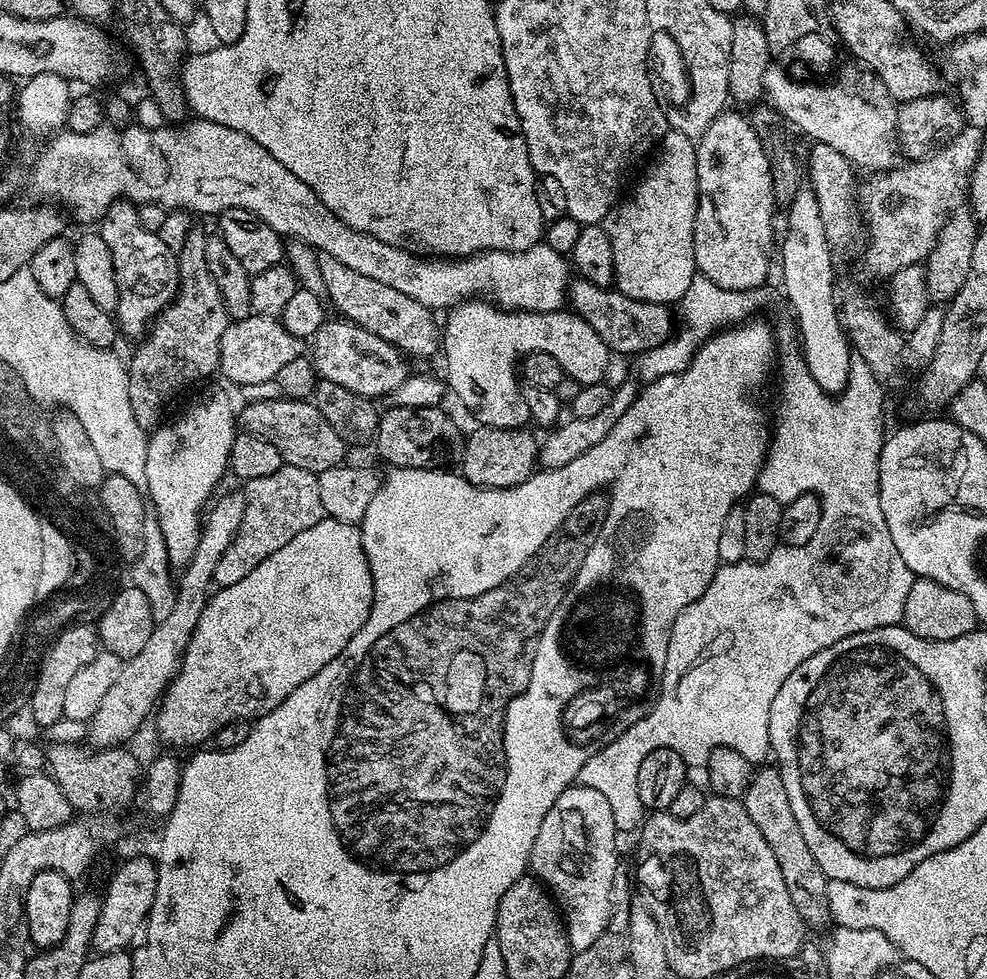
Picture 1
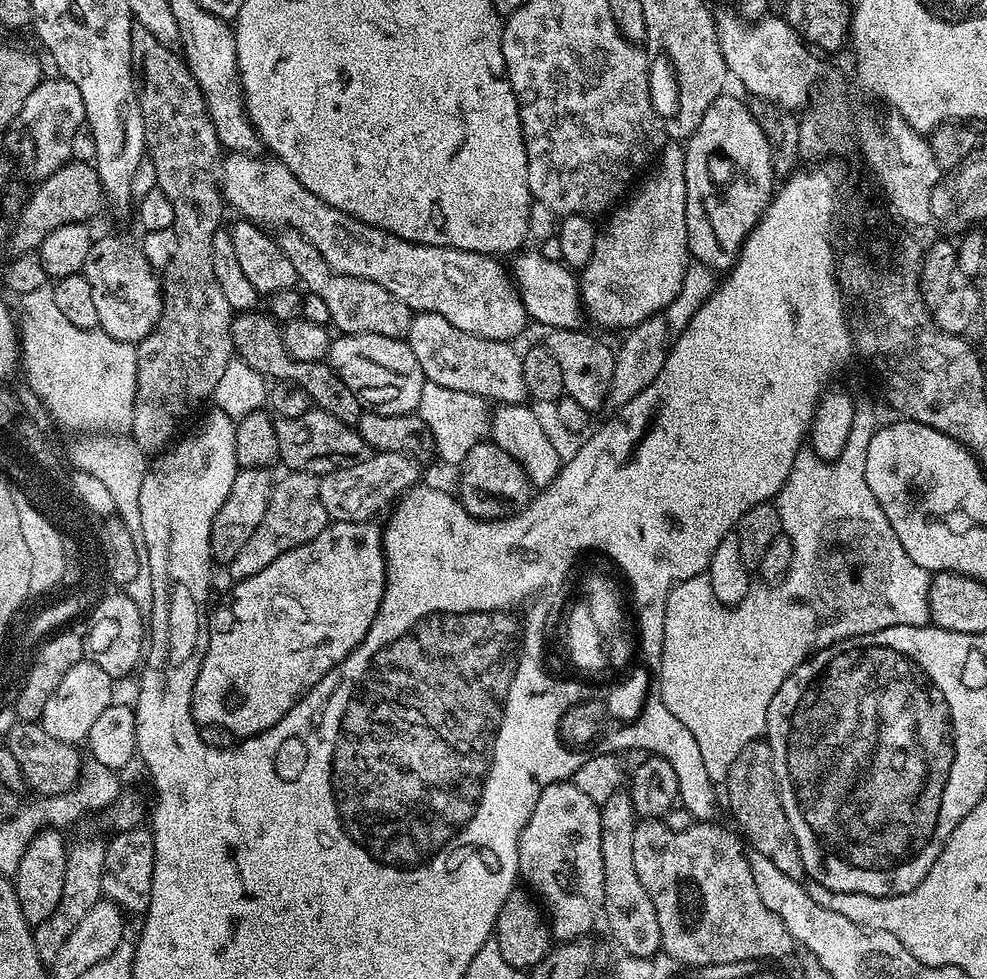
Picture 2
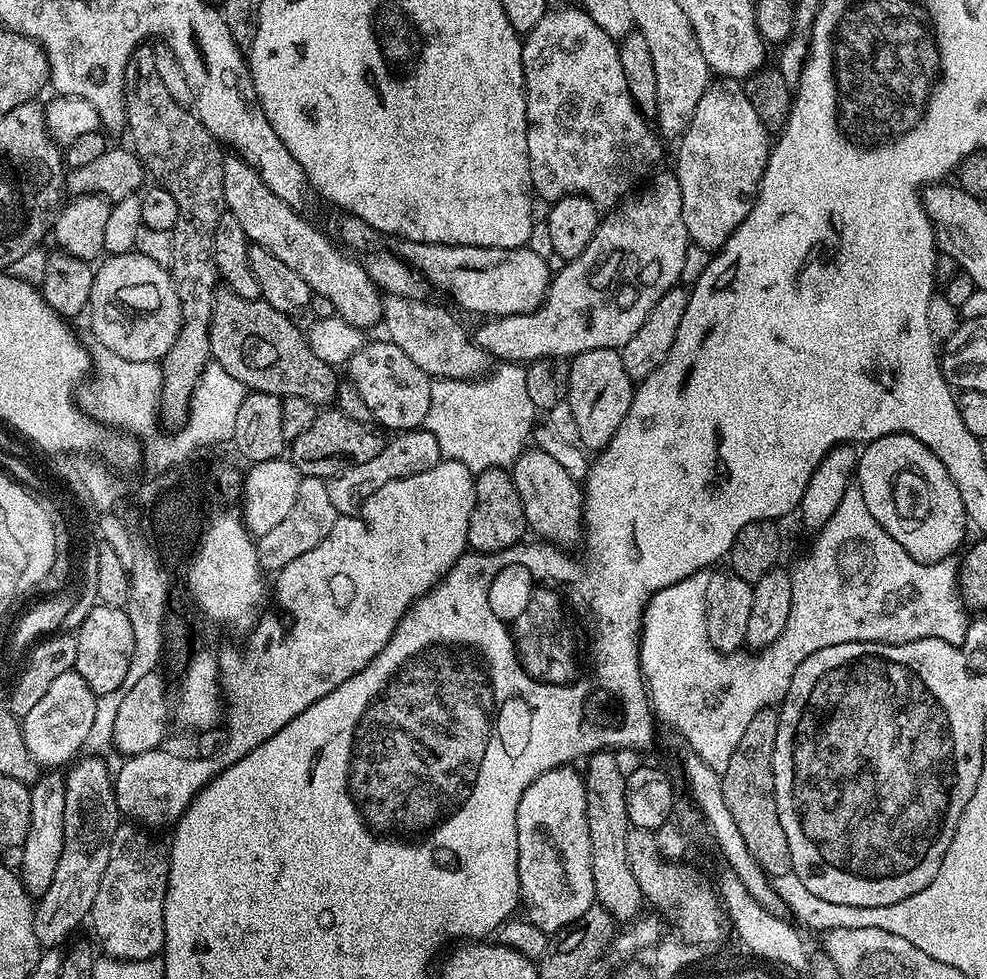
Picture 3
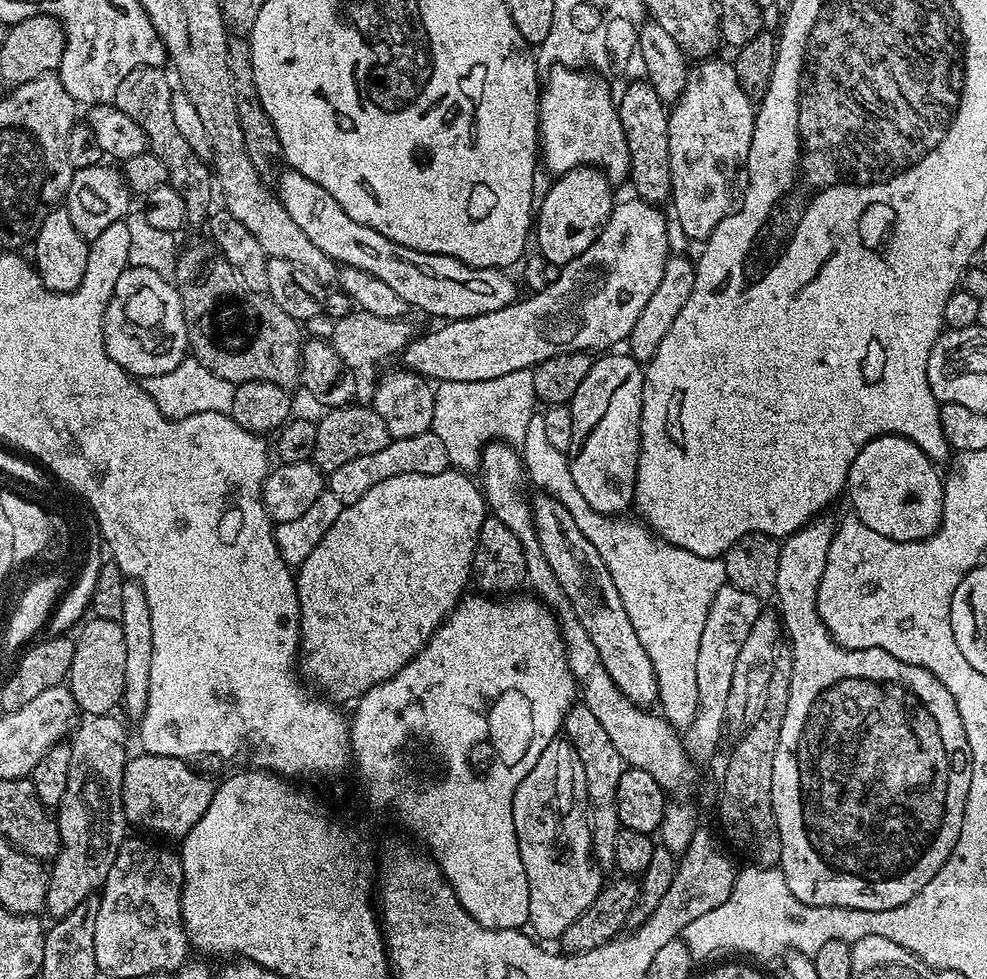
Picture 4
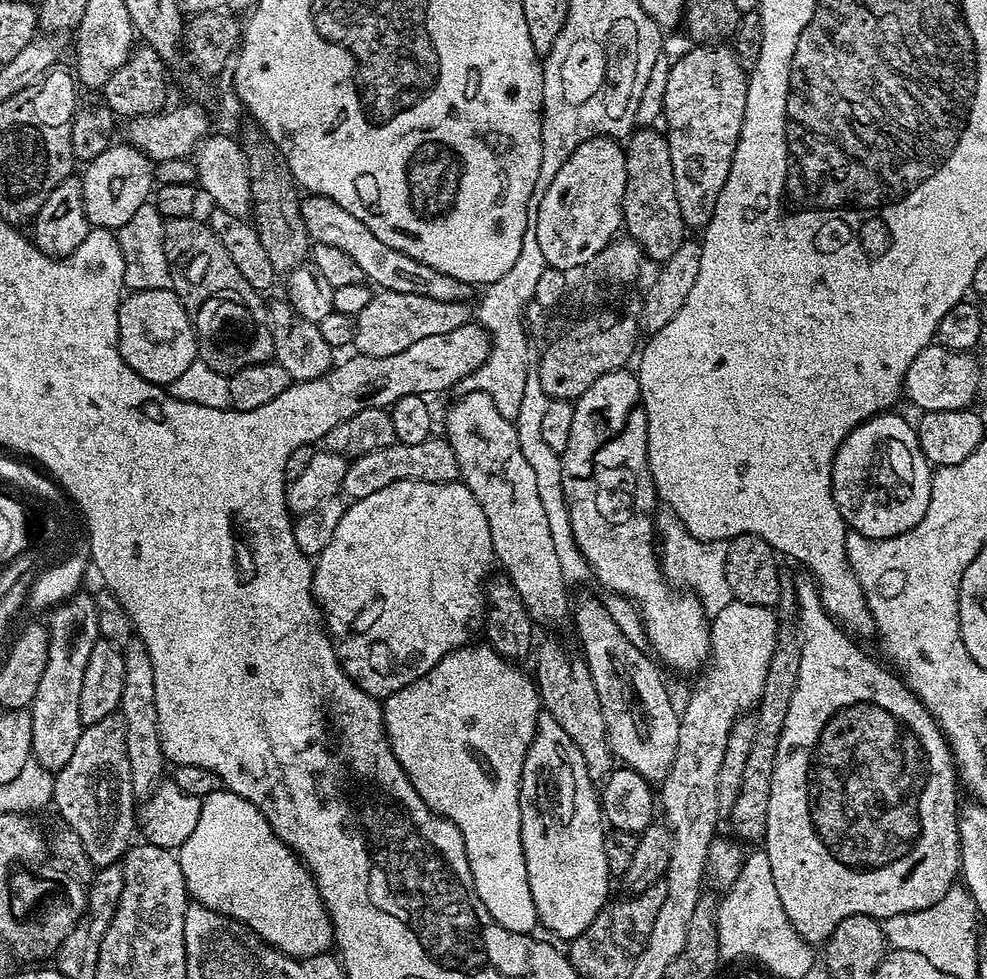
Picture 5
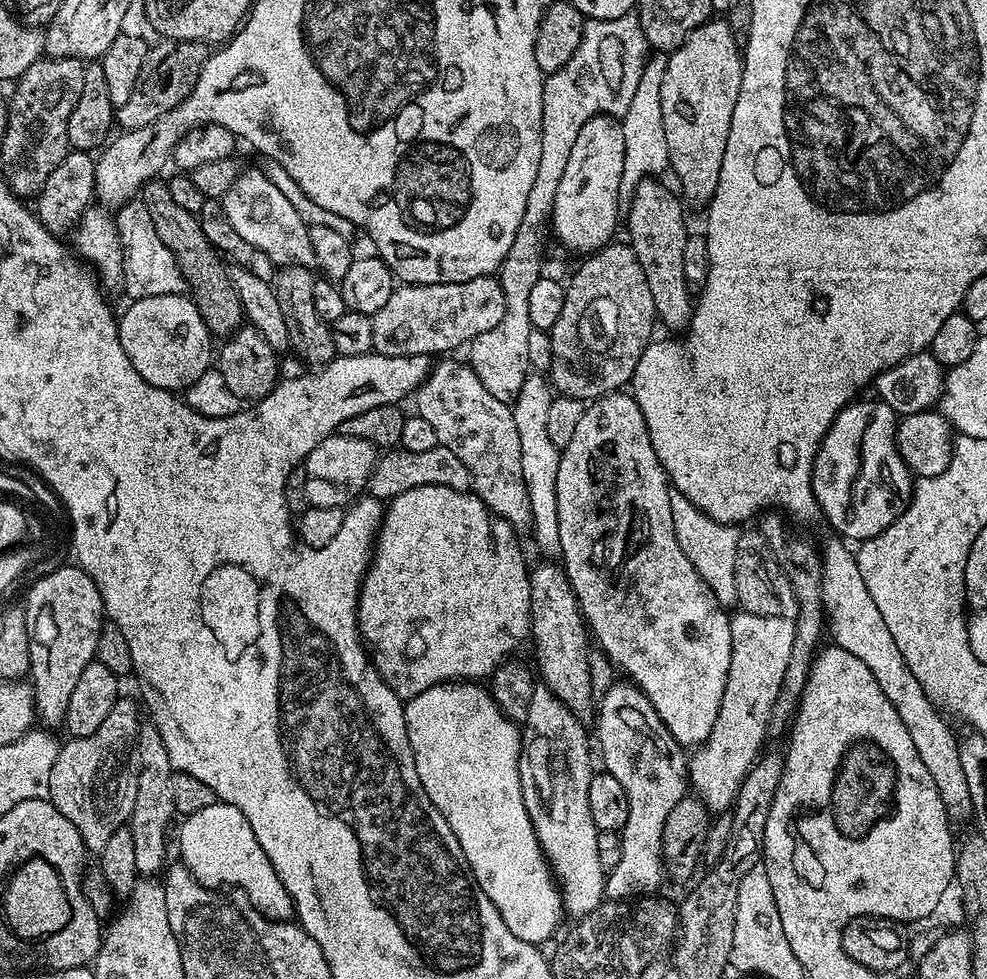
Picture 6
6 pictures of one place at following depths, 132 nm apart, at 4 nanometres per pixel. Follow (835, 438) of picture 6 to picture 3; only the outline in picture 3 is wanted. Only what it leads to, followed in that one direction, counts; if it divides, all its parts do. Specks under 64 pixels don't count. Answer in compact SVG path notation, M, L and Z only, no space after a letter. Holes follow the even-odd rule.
M890 434L886 438L871 440L863 445L858 456L854 473L855 483L862 490L862 498L866 502L866 510L914 558L923 564L933 564L939 560L955 557L961 551L960 543L964 535L970 532L970 521L962 506L962 494L958 494L958 486L954 486L954 478L946 472L946 466L938 462L938 458L918 438L906 434Z

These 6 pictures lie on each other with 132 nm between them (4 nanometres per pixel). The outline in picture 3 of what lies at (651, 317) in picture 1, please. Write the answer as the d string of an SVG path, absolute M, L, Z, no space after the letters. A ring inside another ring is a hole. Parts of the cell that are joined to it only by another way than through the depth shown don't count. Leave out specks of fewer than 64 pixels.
M400 240L394 251L405 264L412 265L433 289L441 288L454 303L468 312L477 312L480 318L513 316L533 312L548 293L550 275L546 270L546 259L534 254L534 250L523 248L483 248L465 244L419 244L413 240Z

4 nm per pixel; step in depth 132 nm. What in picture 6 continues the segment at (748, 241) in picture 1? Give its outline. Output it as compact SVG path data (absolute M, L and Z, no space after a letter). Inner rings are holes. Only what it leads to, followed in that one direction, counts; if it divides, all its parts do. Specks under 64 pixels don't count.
M710 18L702 26L698 26L693 32L689 32L684 43L675 48L669 55L666 66L666 78L662 78L662 126L666 126L666 150L668 151L668 168L676 175L680 183L679 191L685 201L693 200L700 206L707 205L711 200L714 190L718 190L718 174L722 174L722 158L726 158L726 142L730 138L730 122L734 118L734 106L738 102L738 90L742 88L742 70L744 62L742 59L742 48L738 38L732 33L727 19Z

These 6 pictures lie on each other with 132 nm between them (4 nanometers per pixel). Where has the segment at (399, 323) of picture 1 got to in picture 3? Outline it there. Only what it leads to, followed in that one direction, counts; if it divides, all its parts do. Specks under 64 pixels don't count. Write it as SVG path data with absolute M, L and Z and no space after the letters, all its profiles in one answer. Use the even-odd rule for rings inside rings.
M235 154L224 157L222 166L222 190L224 206L234 218L238 218L242 230L246 230L252 244L262 246L262 250L270 250L274 258L286 262L312 292L324 295L334 305L336 315L361 330L369 330L382 321L384 296L376 283L368 276L368 269L363 263L343 256L306 217L297 209L291 208L244 160Z

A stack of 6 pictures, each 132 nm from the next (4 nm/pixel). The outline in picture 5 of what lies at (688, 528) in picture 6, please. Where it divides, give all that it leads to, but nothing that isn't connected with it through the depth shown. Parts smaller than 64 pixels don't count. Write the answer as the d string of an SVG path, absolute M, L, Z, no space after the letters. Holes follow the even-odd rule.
M661 507L656 513L656 531L660 537L658 544L666 544L670 556L670 568L674 578L682 578L679 587L696 595L709 618L718 614L722 604L734 599L730 590L730 582L726 582L726 550L727 543L723 540L699 540L682 526L678 514L674 510Z

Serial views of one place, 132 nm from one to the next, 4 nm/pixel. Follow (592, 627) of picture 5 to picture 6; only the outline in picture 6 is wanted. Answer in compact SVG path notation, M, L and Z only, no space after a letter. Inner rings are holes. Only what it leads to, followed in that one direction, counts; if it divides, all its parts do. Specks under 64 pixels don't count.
M615 682L610 685L604 696L598 700L598 715L595 717L595 724L594 740L595 743L596 740L600 743L600 756L604 759L603 771L614 774L614 778L618 778L618 783L622 786L628 803L626 826L620 833L622 856L618 858L618 866L614 866L607 873L604 895L610 900L631 900L650 896L659 889L656 887L662 882L665 883L666 880L664 862L660 859L662 826L666 826L666 818L670 815L670 810L678 806L678 802L690 788L686 752L672 737L670 730L666 730L662 718L658 718L658 710L654 710L648 695L631 682L625 682L625 684Z

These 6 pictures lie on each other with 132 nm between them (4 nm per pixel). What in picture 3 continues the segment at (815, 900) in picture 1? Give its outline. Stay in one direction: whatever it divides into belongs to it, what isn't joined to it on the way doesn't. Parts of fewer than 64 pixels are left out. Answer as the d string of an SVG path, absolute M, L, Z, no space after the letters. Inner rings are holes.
M775 707L758 710L758 714L754 714L754 718L746 722L746 731L743 732L738 746L734 749L734 755L730 757L730 762L720 777L726 807L730 809L730 814L734 817L734 823L738 826L746 847L749 848L750 854L754 854L754 860L762 866L764 872L772 878L792 870L790 842L786 842L786 830L782 830L782 818L778 818L778 802L774 790L774 746L778 738L779 721L780 713Z

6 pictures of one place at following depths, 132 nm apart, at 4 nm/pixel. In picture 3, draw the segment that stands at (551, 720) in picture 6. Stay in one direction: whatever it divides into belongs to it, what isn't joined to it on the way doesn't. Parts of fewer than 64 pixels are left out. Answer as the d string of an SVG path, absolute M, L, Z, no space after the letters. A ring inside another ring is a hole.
M575 767L546 770L522 794L516 815L518 882L526 919L545 934L559 934L596 904L590 870L584 778Z

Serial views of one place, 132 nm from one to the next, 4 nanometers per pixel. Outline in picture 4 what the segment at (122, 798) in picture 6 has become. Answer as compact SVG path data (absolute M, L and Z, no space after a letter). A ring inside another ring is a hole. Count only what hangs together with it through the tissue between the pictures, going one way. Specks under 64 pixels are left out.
M116 714L84 716L71 733L70 779L66 781L66 794L58 809L60 853L50 864L48 889L44 903L47 915L52 915L52 918L70 914L74 906L78 906L80 902L86 902L86 898L99 893L106 882L106 874L110 874L110 866L114 866L114 858L126 839L126 832L124 832L126 821L122 806L122 778L124 767L128 765L130 759L130 752L124 749L123 723L125 724L125 721Z

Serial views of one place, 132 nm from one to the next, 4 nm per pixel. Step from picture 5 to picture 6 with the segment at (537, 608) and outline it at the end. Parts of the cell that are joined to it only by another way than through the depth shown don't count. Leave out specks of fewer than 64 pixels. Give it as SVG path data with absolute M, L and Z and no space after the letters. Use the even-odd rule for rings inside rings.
M444 358L431 365L428 377L424 383L416 389L414 401L416 400L415 411L426 422L430 422L434 434L438 434L440 447L448 448L453 454L458 454L462 466L470 470L472 475L471 491L487 506L493 517L505 520L513 526L519 524L527 525L531 521L530 498L526 494L526 482L522 478L522 449L518 443L518 426L514 426L514 414L509 405L503 404L474 374L472 365L463 359Z

